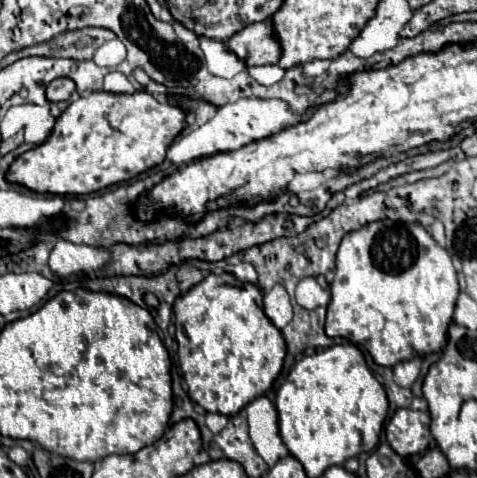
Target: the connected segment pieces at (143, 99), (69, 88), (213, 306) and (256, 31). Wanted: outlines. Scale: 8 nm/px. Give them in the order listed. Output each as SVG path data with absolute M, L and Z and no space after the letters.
M90 92L74 100L56 120L56 126L50 138L36 146L34 150L24 152L14 160L6 178L10 182L22 184L40 194L92 194L102 188L108 188L118 182L126 182L136 174L142 174L166 158L166 150L172 140L184 130L186 126L186 112L182 106L174 102L158 102L148 92L134 92L134 94L112 94L112 92Z
M56 78L48 84L46 96L50 102L60 102L60 100L70 100L72 92L76 90L76 84L70 78Z
M210 272L200 284L192 286L188 292L178 296L174 302L174 324L176 324L178 358L182 346L180 368L188 384L188 396L194 402L198 402L206 412L220 412L224 416L238 414L250 400L264 396L282 370L286 344L282 332L268 320L268 316L262 310L262 290L256 284L234 278L234 274Z
M270 18L246 26L244 30L236 32L226 44L238 58L246 60L248 66L276 64L282 54L282 48L274 34L274 24Z

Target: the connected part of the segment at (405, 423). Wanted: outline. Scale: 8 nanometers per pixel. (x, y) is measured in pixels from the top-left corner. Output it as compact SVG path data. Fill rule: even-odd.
M410 408L396 410L386 424L386 440L392 450L402 458L412 454L424 454L432 440L430 414L414 412Z

